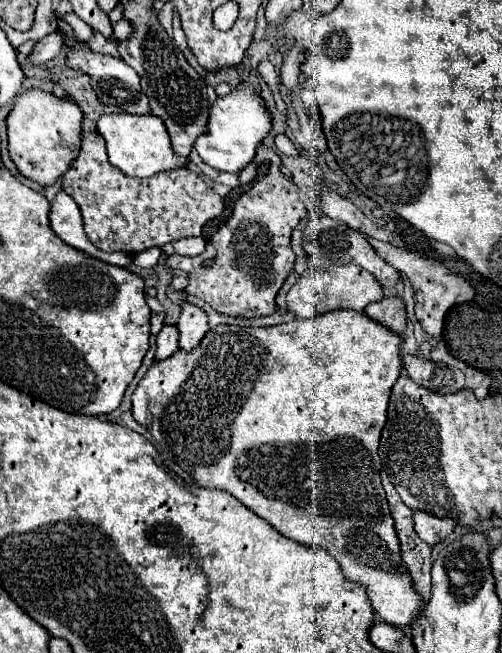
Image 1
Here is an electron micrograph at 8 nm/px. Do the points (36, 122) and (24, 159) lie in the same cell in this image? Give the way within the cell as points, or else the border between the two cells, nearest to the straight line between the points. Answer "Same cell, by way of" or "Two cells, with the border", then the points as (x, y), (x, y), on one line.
Same cell, by way of (31, 141)

